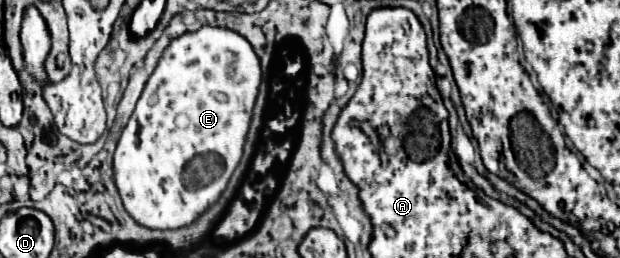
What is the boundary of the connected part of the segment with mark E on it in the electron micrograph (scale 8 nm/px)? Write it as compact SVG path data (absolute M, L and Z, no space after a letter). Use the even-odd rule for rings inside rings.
M206 24L194 32L184 32L168 44L150 74L114 152L116 188L124 208L140 226L176 230L196 222L218 202L242 158L260 78L260 58L252 44L230 28Z

